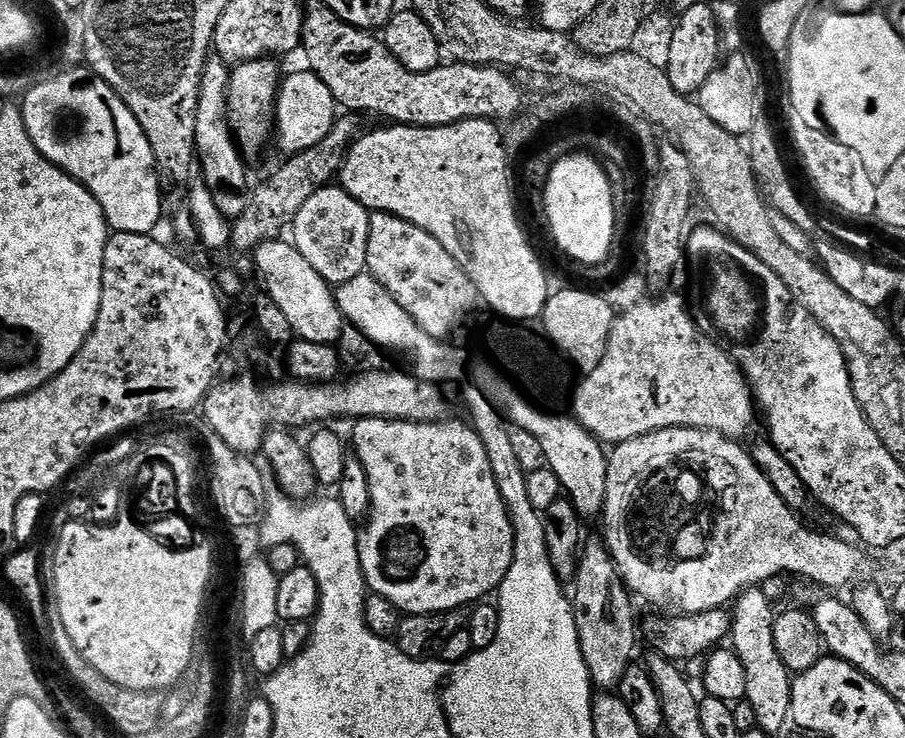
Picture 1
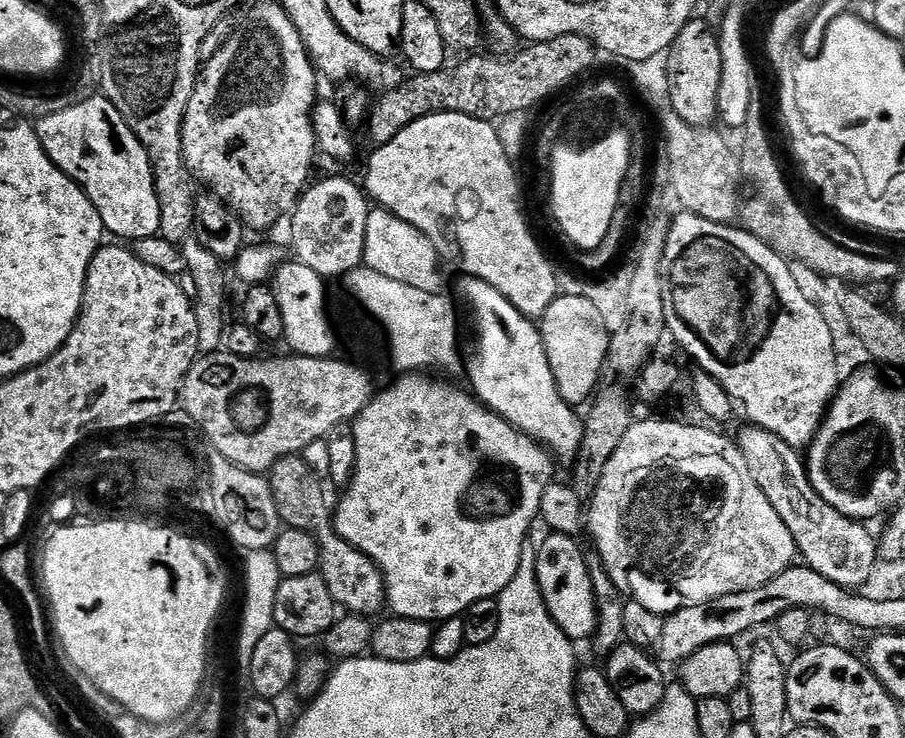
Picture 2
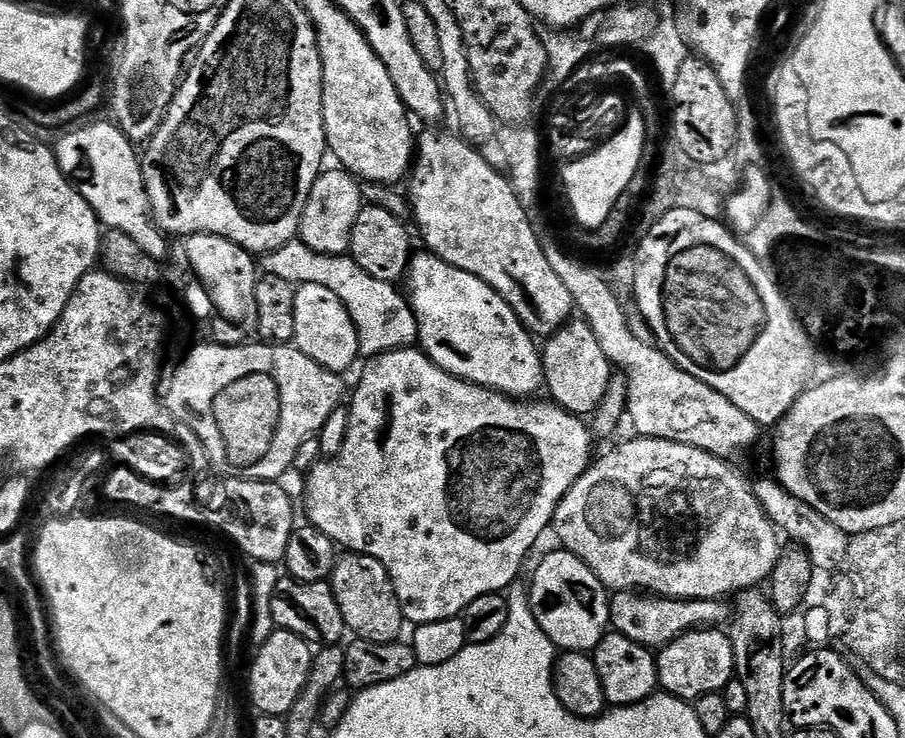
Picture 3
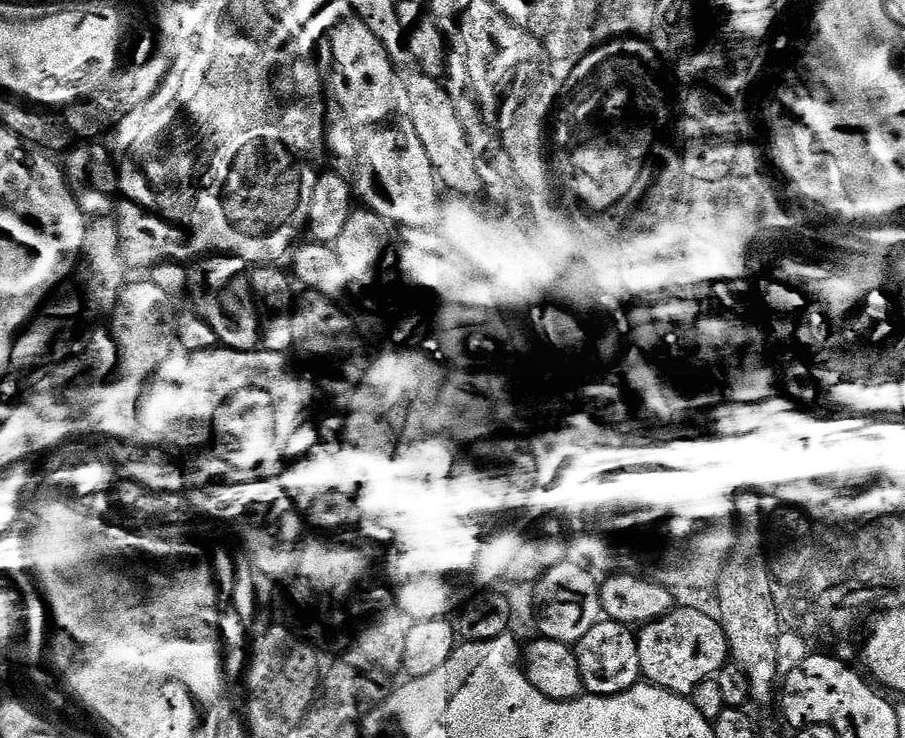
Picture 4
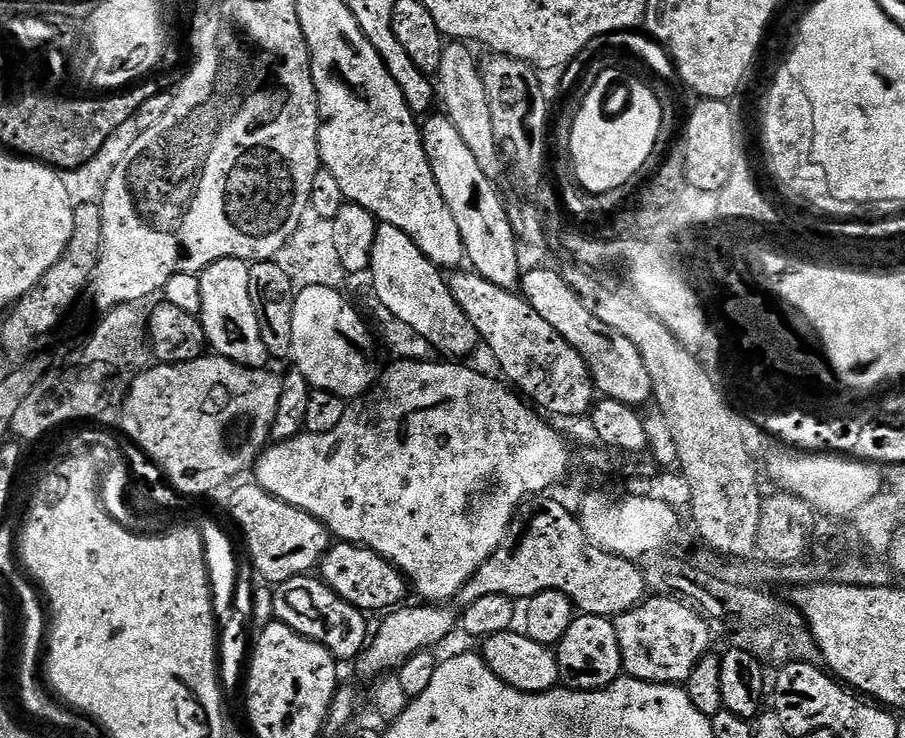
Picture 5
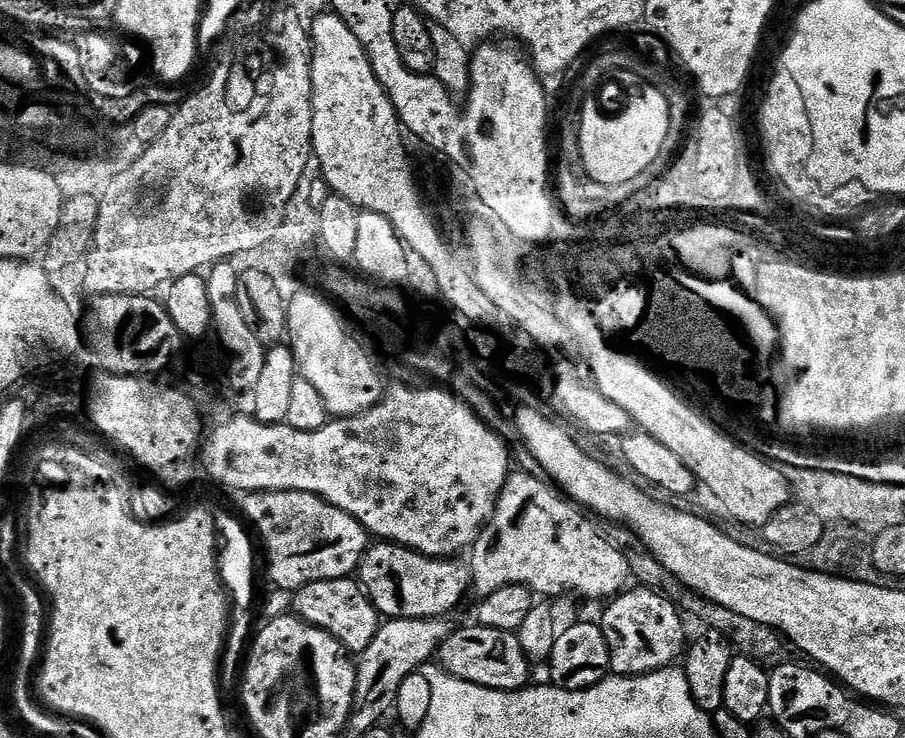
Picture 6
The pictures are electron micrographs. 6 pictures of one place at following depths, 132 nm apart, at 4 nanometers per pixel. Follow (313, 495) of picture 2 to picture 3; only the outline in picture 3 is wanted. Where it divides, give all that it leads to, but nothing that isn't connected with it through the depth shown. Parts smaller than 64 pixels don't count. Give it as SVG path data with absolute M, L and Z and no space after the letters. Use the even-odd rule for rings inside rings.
M345 551L337 557L328 581L334 590L334 598L342 613L345 629L351 635L379 644L395 643L401 637L399 634L406 621L393 580L382 562L359 552Z

